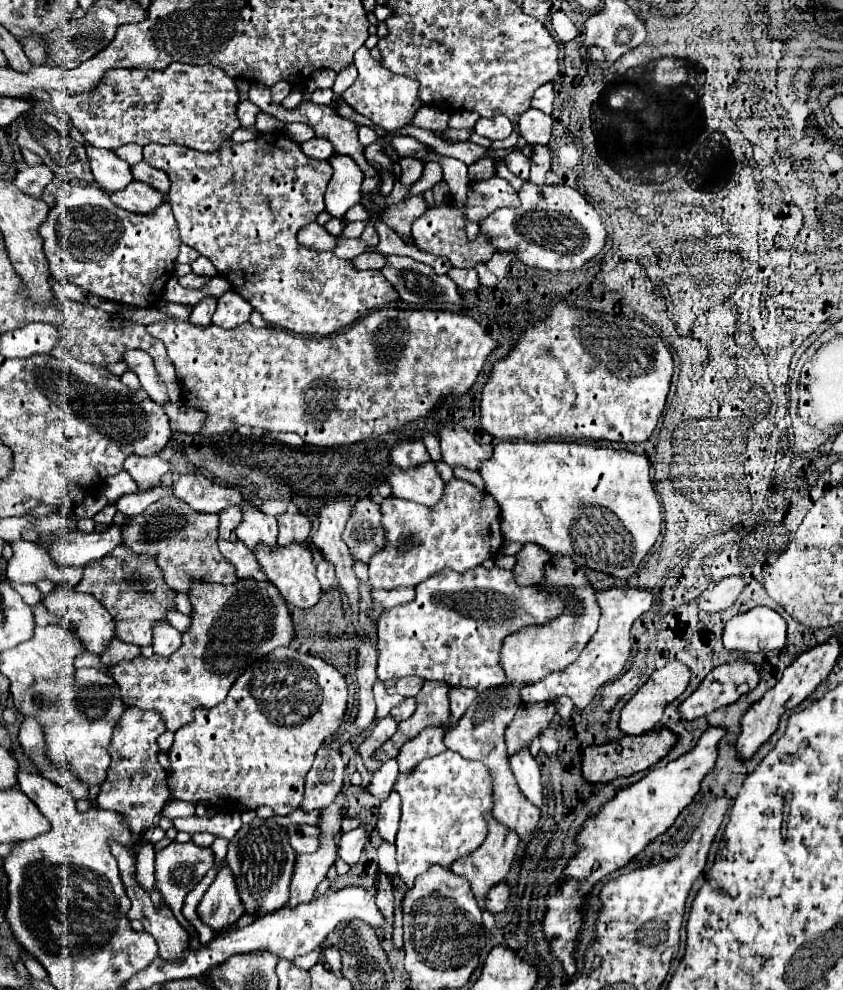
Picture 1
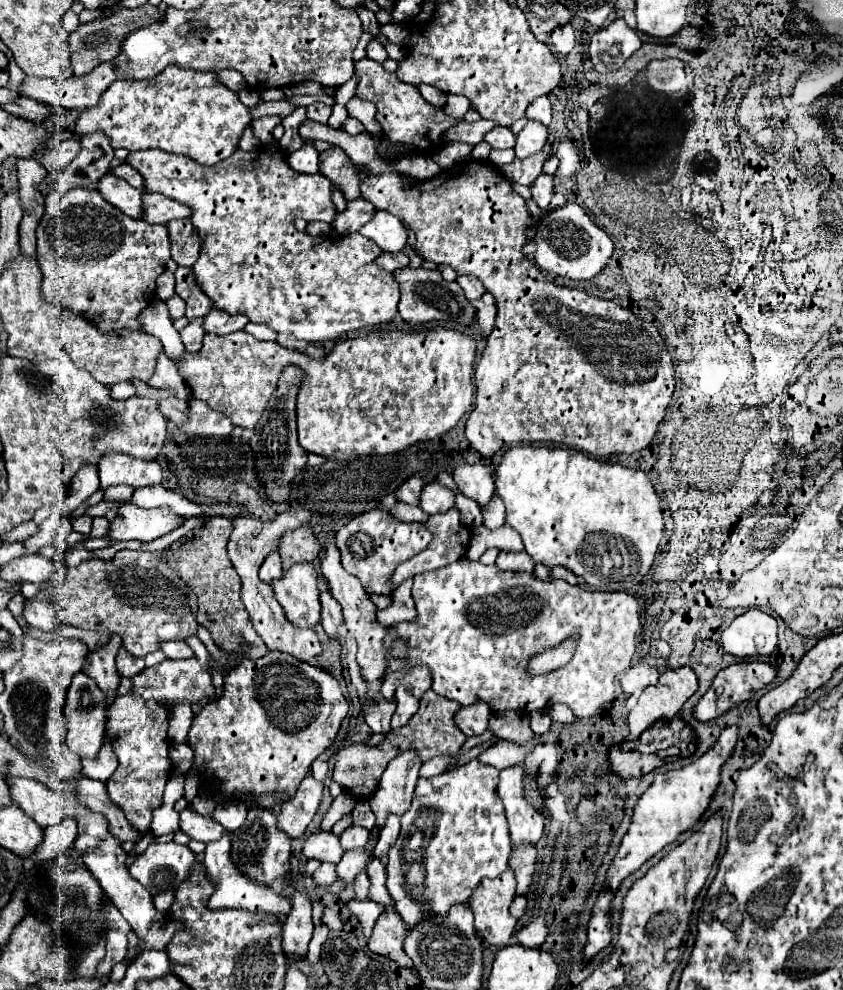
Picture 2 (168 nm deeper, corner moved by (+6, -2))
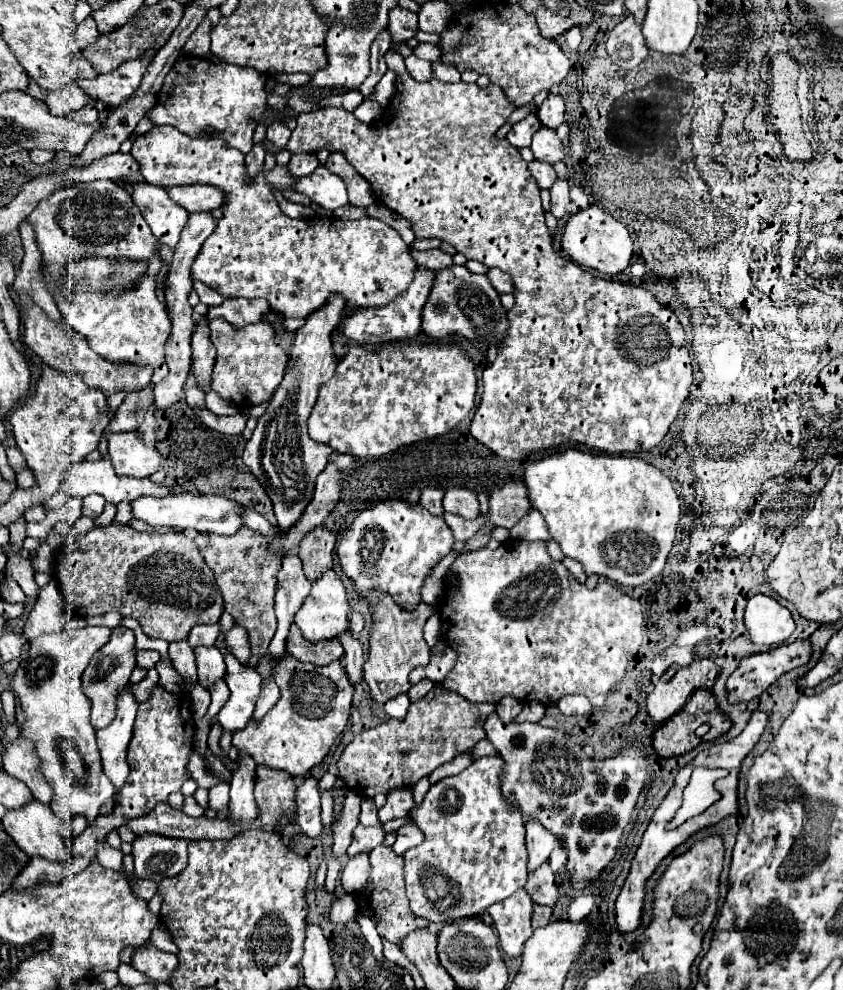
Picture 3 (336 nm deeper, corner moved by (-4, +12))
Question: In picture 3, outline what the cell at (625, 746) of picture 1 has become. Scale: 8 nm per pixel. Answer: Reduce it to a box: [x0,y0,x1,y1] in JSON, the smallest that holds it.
[654,688,732,758]

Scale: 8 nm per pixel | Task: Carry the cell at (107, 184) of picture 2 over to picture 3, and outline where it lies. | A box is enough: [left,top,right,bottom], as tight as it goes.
[132,182,188,248]

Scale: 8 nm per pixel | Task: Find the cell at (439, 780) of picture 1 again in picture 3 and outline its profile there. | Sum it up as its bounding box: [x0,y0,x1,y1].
[404,756,554,922]

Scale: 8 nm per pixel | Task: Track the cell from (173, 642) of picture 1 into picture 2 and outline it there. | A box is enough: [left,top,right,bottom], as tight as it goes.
[160,642,194,658]

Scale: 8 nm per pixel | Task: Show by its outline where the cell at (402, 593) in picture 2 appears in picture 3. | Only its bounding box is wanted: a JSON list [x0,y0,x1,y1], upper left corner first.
[423,613,441,649]

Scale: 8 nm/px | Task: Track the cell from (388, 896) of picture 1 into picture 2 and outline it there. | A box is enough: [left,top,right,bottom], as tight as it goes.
[368,908,412,968]

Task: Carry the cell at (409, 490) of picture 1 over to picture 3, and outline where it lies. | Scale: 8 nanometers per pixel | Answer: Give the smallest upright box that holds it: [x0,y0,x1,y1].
[444,488,480,520]

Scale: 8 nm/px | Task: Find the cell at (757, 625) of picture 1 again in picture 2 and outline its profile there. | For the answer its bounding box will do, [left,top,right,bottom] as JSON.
[722,610,778,656]

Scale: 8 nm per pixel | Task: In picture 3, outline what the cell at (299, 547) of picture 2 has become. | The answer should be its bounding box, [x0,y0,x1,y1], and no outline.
[300,526,336,582]

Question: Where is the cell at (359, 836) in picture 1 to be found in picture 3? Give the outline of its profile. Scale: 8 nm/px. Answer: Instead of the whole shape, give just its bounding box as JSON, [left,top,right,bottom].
[360,798,378,826]

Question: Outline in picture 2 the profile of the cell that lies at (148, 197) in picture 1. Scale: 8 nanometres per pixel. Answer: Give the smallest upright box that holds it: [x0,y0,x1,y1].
[144,192,190,224]

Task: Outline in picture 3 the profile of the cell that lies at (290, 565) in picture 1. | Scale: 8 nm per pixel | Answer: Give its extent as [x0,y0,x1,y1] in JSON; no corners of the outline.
[296,570,350,644]

